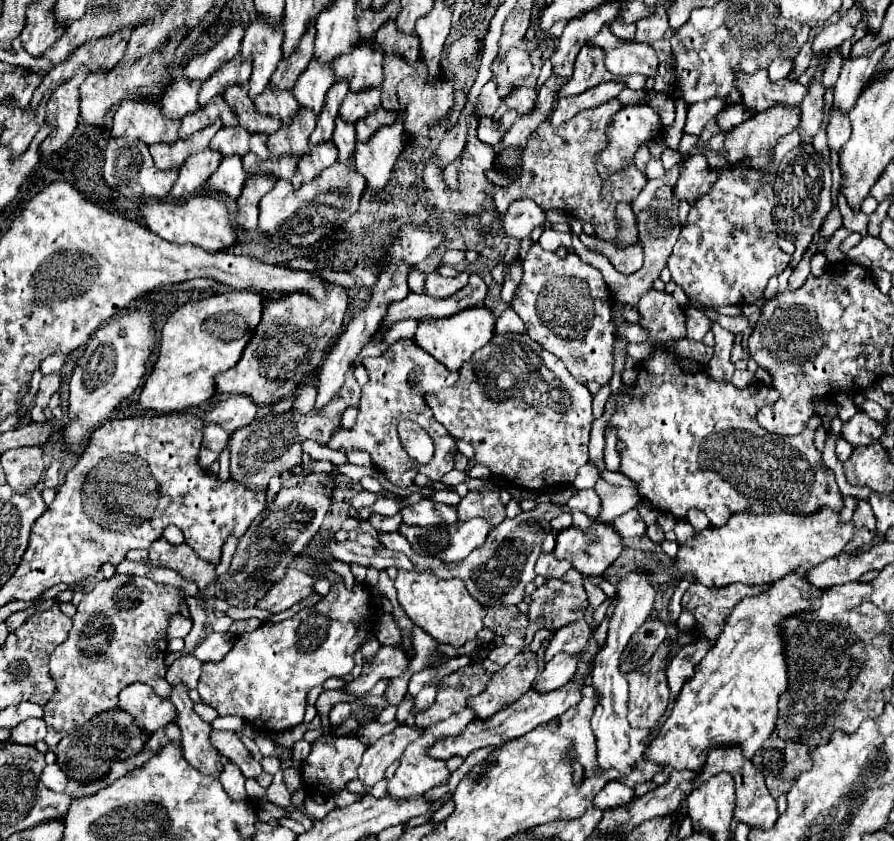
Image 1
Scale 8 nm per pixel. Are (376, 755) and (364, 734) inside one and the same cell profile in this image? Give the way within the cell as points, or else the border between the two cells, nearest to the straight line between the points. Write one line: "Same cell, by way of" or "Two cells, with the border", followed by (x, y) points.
Two cells, with the border (368, 747), (376, 744), (381, 738), (390, 734), (401, 725)

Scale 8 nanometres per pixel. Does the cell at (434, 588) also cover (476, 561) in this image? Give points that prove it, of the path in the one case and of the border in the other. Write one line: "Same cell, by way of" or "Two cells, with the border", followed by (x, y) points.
Two cells, with the border (418, 571), (433, 573), (441, 580), (459, 578), (459, 580), (465, 583), (469, 594), (472, 594), (473, 598), (476, 598), (487, 608)

